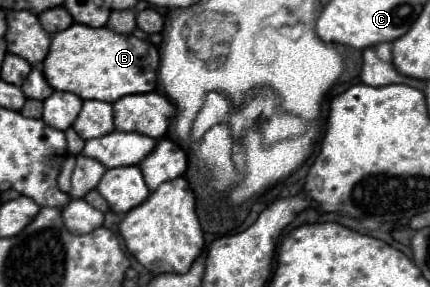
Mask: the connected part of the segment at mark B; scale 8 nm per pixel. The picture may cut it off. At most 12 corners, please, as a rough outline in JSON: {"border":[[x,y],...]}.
{"border":[[73,23],[51,37],[55,91],[115,103],[157,87],[159,51]]}

